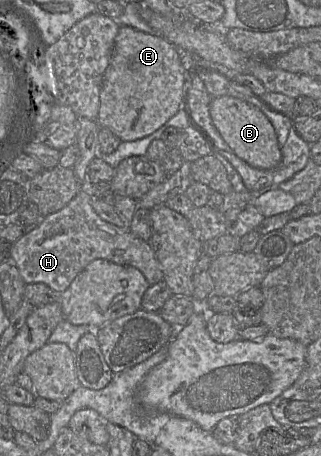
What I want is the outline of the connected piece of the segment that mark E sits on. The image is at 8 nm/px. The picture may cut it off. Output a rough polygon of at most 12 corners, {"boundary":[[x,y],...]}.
{"boundary":[[121,25],[100,127],[155,132],[193,77],[163,37]]}

